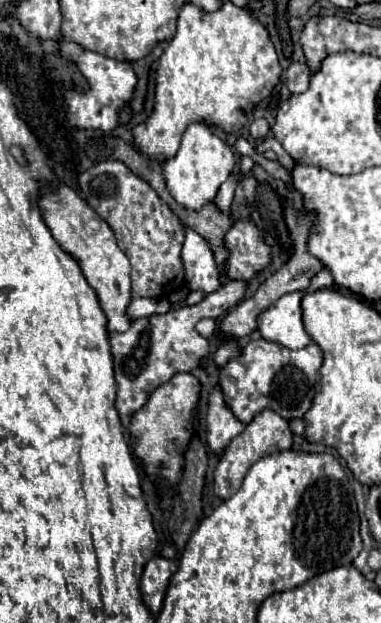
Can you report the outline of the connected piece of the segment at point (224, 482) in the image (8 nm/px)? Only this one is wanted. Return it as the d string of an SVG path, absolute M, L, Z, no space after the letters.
M265 408L261 410L247 426L245 430L235 436L229 446L221 452L221 458L219 458L219 464L215 468L215 494L219 498L231 498L239 488L241 488L241 482L245 478L245 472L249 470L249 466L253 462L257 462L259 458L267 456L267 454L273 454L273 452L281 452L281 450L287 450L291 448L291 440L293 440L293 434L289 430L289 424L285 418L281 418L275 410L271 408Z

